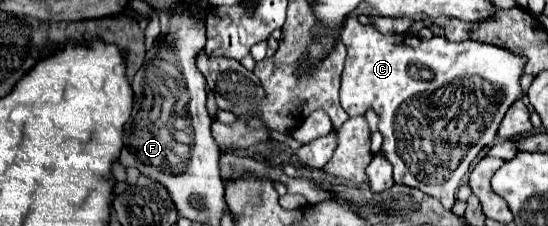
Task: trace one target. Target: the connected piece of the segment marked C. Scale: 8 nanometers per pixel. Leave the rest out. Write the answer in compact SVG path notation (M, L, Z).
M349 17L345 29L341 29L341 41L347 47L341 107L347 115L365 115L367 109L373 109L379 117L379 131L383 135L381 153L393 165L393 181L415 187L425 195L439 199L445 209L451 209L455 193L469 173L471 163L481 149L493 143L507 109L525 95L519 83L527 63L525 57L479 41L453 43L443 35L433 35L429 41L411 33L383 35L371 25L361 25L357 17Z

